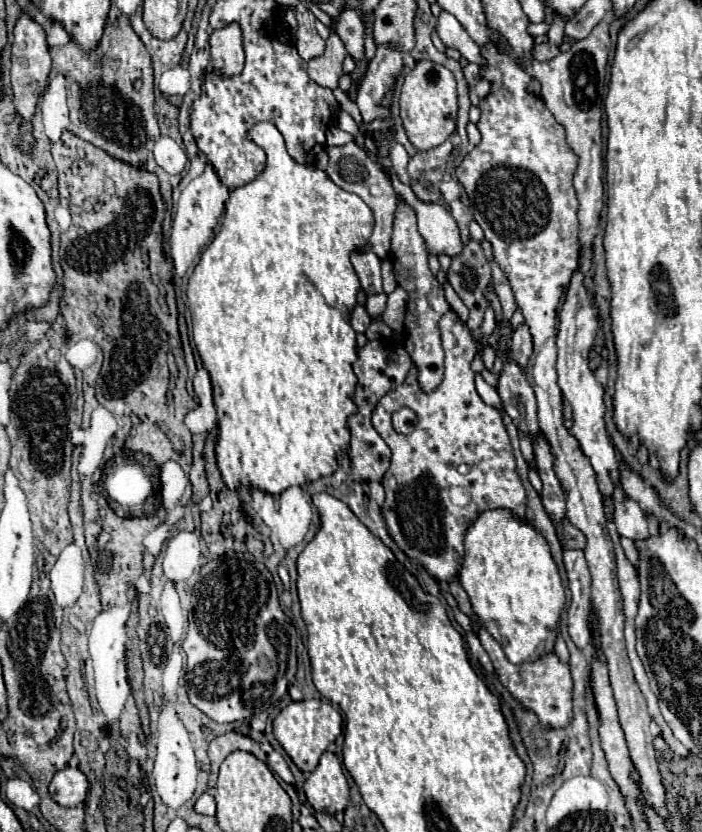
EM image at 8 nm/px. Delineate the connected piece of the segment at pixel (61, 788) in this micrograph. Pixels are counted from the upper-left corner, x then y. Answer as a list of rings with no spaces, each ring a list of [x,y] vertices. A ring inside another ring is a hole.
[[[65,767],[55,773],[51,785],[49,785],[49,795],[55,803],[63,807],[75,807],[85,801],[89,783],[87,777],[73,767]]]

